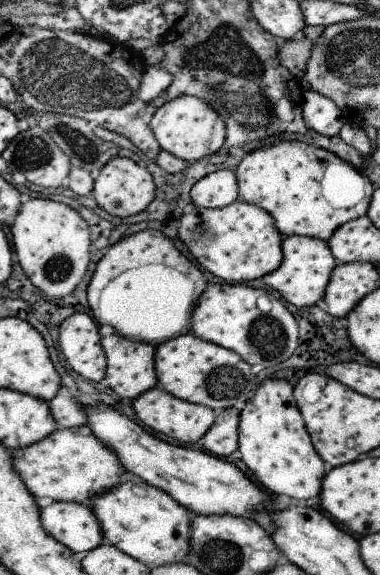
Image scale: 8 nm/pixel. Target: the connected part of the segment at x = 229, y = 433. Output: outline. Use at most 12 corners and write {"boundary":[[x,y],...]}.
{"boundary":[[240,411],[216,415],[206,452],[227,459],[238,450]]}

